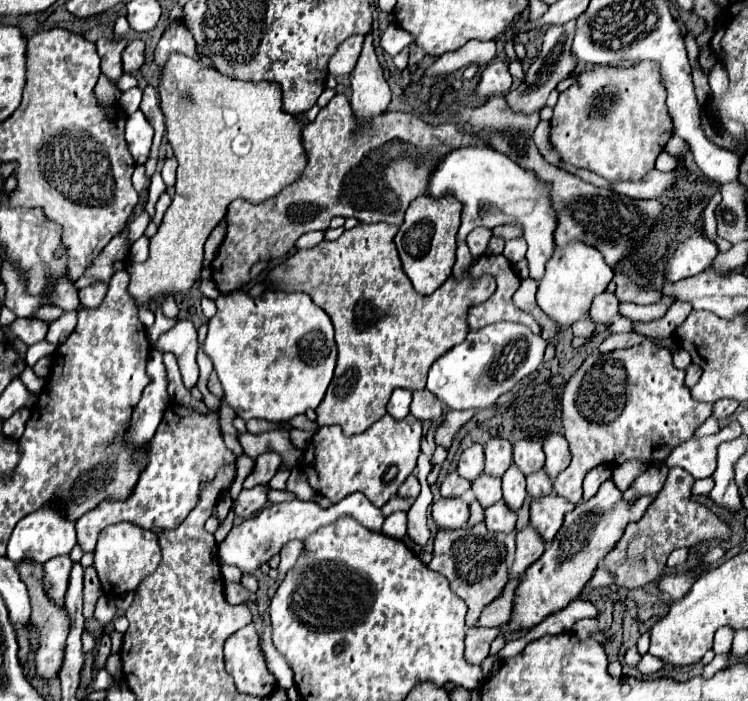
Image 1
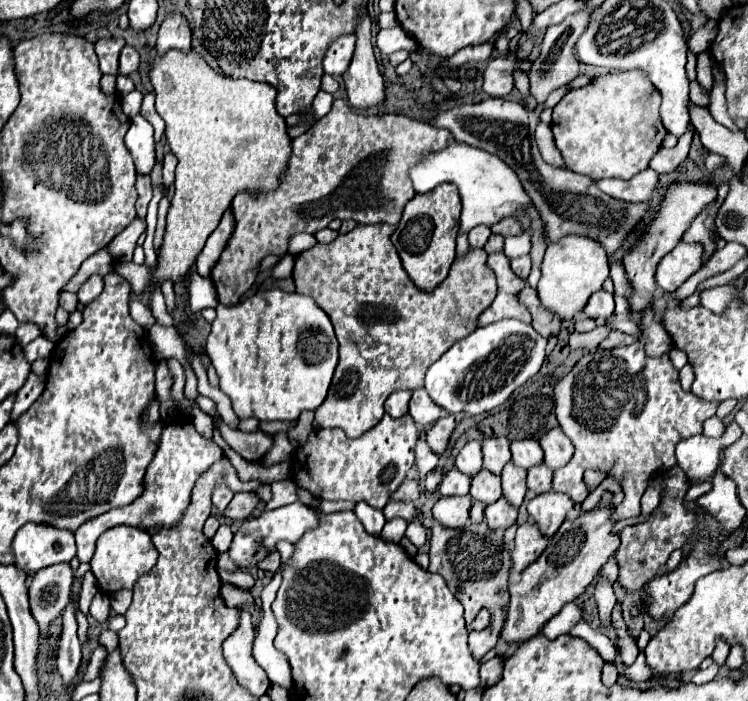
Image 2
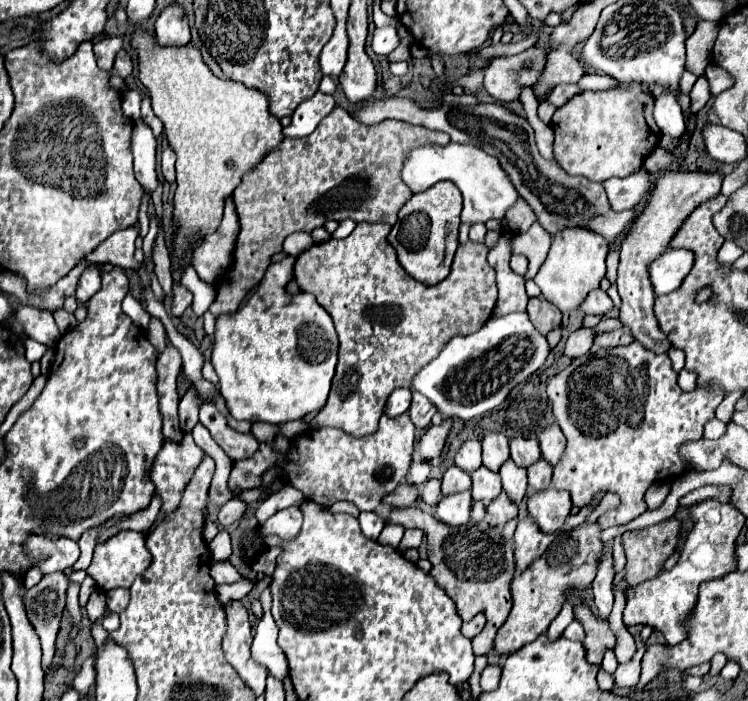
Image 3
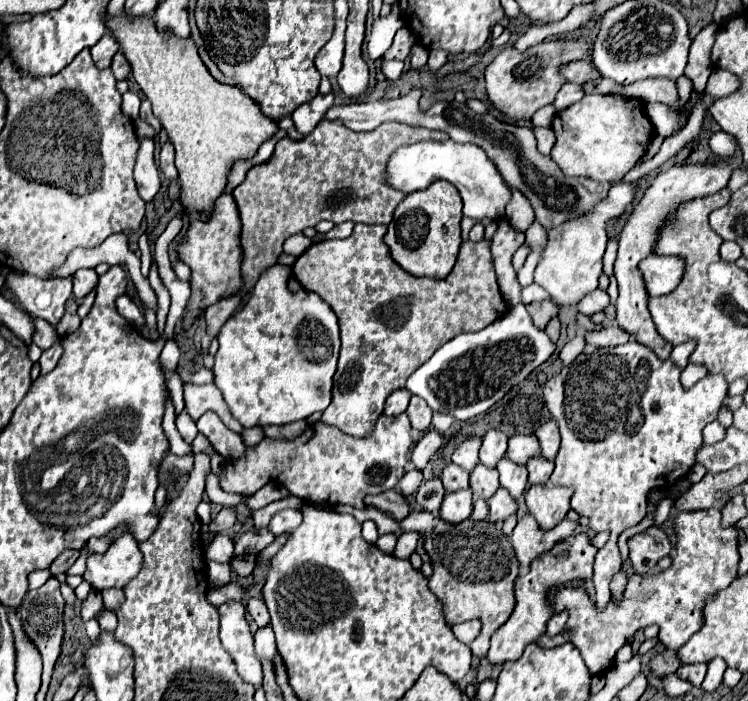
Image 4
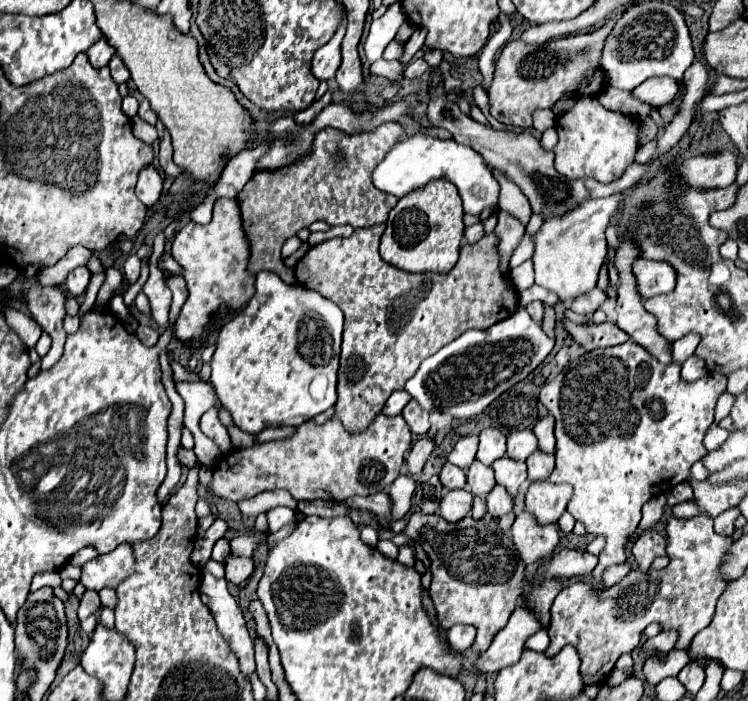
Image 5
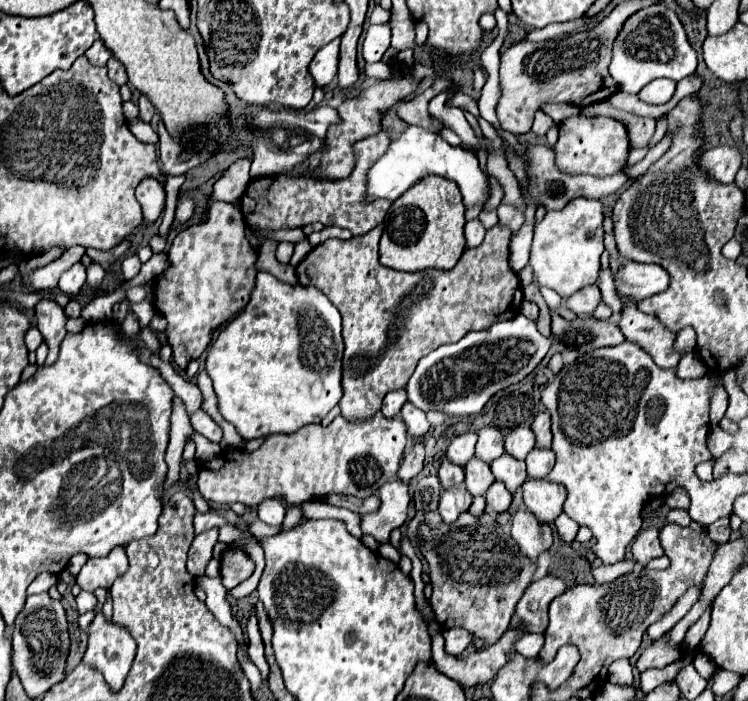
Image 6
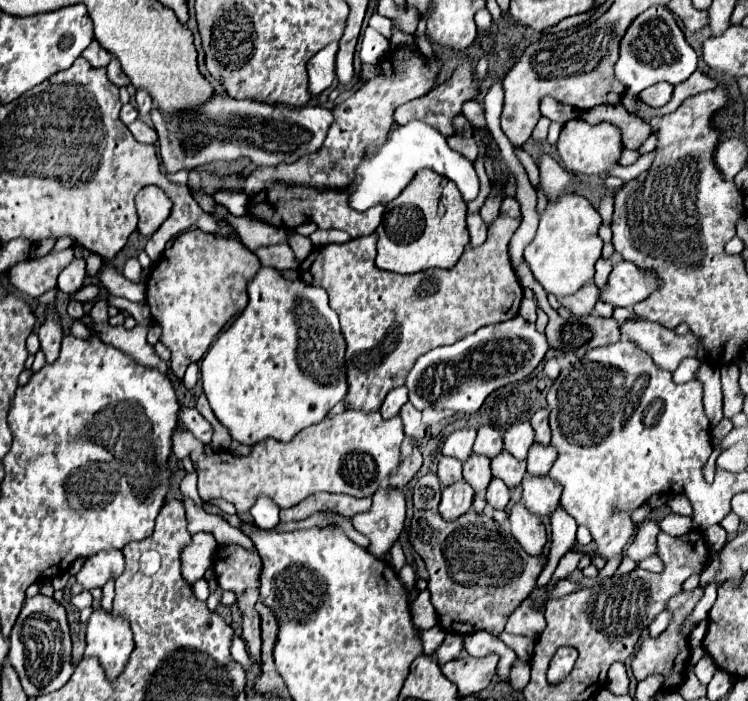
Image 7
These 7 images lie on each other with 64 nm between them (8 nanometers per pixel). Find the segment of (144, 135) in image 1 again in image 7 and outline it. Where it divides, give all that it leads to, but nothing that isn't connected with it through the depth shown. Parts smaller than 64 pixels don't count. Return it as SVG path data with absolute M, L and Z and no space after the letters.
M144 186L136 196L136 208L138 208L138 218L140 218L138 230L140 230L140 234L150 236L170 216L172 202L162 188Z

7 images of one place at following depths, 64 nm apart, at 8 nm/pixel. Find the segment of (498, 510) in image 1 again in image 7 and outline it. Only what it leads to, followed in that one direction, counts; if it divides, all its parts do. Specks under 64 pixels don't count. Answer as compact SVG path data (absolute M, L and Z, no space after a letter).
M492 480L492 484L488 486L488 494L486 494L486 502L490 508L494 510L504 510L510 502L510 490L502 484L502 480Z

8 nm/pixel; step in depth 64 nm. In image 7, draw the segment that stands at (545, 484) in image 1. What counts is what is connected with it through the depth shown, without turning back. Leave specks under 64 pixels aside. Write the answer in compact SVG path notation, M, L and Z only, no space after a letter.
M532 444L530 452L528 452L528 474L530 476L544 476L550 472L552 464L556 462L556 450L552 446L540 446L540 444Z

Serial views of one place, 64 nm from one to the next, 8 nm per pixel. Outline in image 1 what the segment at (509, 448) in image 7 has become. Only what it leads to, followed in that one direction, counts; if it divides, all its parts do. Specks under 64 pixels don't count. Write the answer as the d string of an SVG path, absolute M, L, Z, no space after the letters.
M520 440L514 444L514 464L524 476L530 476L544 468L544 450L540 442Z

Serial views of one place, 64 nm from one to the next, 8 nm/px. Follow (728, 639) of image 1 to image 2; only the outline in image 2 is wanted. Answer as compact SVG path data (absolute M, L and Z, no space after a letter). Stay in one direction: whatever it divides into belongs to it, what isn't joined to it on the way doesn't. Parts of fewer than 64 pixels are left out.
M718 638L716 640L716 648L714 648L714 652L712 652L712 658L714 658L714 662L718 662L720 666L726 662L726 656L728 656L728 652L730 652L730 648L728 648L728 642L724 640L724 638Z

